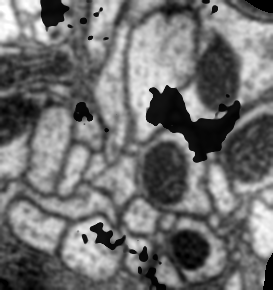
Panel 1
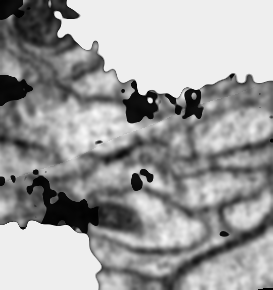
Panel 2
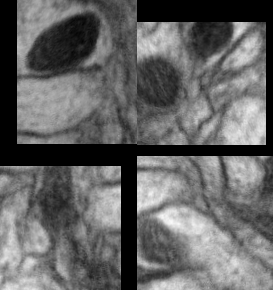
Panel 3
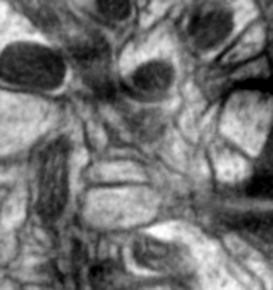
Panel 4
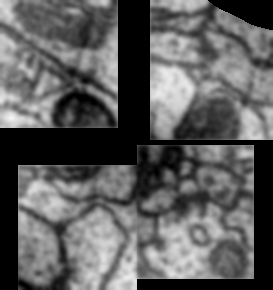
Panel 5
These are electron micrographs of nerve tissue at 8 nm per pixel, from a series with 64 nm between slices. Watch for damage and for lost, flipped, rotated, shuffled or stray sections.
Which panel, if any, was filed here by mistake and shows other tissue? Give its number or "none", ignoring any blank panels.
5

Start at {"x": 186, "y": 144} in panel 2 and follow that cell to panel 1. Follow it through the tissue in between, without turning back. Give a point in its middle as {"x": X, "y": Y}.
{"x": 85, "y": 201}

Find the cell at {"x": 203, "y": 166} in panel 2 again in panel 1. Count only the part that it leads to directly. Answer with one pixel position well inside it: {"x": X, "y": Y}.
{"x": 86, "y": 129}

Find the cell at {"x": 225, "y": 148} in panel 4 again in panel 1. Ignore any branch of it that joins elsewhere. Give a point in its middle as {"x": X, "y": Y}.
{"x": 43, "y": 232}

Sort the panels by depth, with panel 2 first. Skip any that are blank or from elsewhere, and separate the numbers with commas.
2, 1, 3, 4

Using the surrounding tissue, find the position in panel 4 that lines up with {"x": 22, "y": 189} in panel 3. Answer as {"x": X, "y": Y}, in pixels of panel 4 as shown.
{"x": 19, "y": 203}

